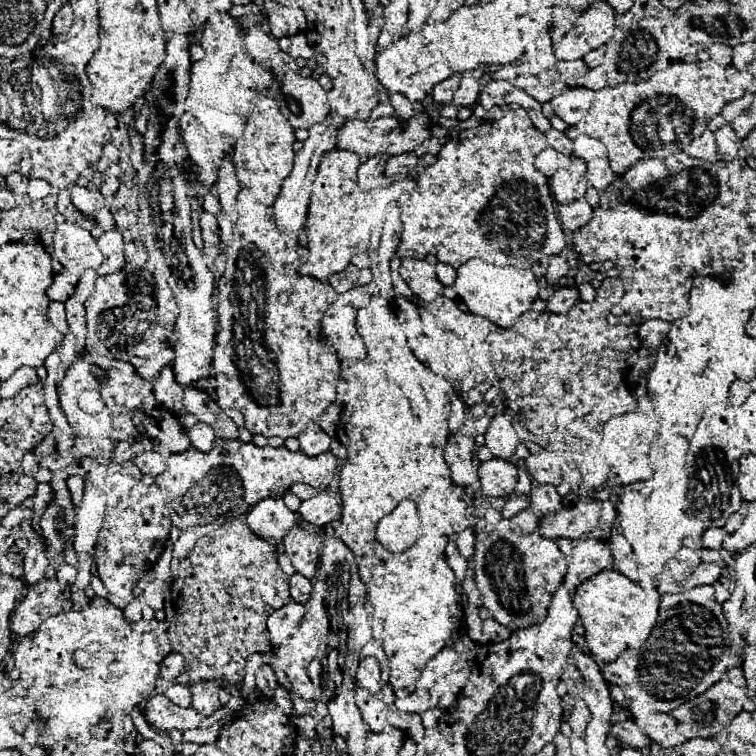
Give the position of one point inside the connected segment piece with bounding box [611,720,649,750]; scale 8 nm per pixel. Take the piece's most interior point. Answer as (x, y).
(626, 731)

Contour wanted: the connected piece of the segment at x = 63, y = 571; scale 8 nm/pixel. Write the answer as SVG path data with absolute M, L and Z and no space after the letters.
M61 564L61 566L57 568L55 576L57 576L57 580L59 580L63 586L73 586L75 576L77 576L77 568L73 568L73 566L69 566L69 564Z

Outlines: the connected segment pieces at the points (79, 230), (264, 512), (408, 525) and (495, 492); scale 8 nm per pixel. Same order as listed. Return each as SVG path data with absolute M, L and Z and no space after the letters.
M63 220L53 232L53 248L65 270L97 270L103 254L87 226Z
M267 498L249 510L247 526L277 548L285 534L295 526L295 514L287 510L281 498Z
M411 502L397 506L375 530L375 540L389 552L399 552L415 542L415 508Z
M491 456L477 468L477 482L485 496L497 498L497 496L507 496L509 492L515 490L517 474L519 466L515 462Z

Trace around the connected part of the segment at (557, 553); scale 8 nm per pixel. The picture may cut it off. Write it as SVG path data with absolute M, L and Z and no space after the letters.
M529 508L509 520L501 520L495 534L475 542L471 560L475 562L475 580L483 608L509 632L541 624L561 578L567 574L567 556L553 540L541 536L539 518Z

